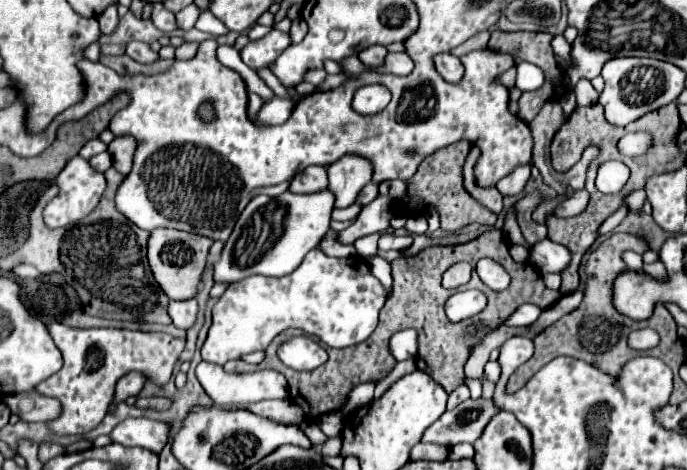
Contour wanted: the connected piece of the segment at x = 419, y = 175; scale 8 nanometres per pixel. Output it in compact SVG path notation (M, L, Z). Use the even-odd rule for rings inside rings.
M460 140L460 142L454 142L446 148L440 148L436 150L434 154L426 156L420 166L418 166L418 172L414 174L412 182L408 184L407 198L407 210L406 210L406 198L402 199L396 204L397 209L400 211L409 211L409 214L420 214L428 204L436 204L438 210L440 210L440 222L442 222L442 230L446 232L456 232L460 230L462 226L466 224L472 224L472 222L478 222L478 224L486 224L486 226L494 226L496 222L496 214L490 212L486 206L482 206L478 200L474 200L466 188L464 188L464 178L462 178L462 166L466 162L466 156L470 152L472 144L468 140Z

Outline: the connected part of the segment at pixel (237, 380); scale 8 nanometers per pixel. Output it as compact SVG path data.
M200 362L196 366L196 377L205 392L218 406L230 406L230 404L248 404L248 402L260 402L266 399L283 399L288 397L288 385L284 374L276 370L256 370L256 372L244 372L244 374L228 374L222 366L212 362Z

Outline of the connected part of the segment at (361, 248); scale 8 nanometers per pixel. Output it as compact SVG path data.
M390 227L388 230L384 232L379 232L376 234L368 235L362 238L359 238L354 242L355 248L357 248L357 254L362 256L363 258L367 258L372 255L377 254L377 241L379 237L384 233L393 234L395 230Z

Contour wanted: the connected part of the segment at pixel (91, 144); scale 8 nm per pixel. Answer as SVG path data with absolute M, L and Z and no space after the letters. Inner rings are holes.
M92 138L92 140L88 140L88 142L84 144L84 148L80 150L80 156L88 160L90 156L100 154L100 152L104 152L104 150L106 150L106 144L104 144L100 138Z

